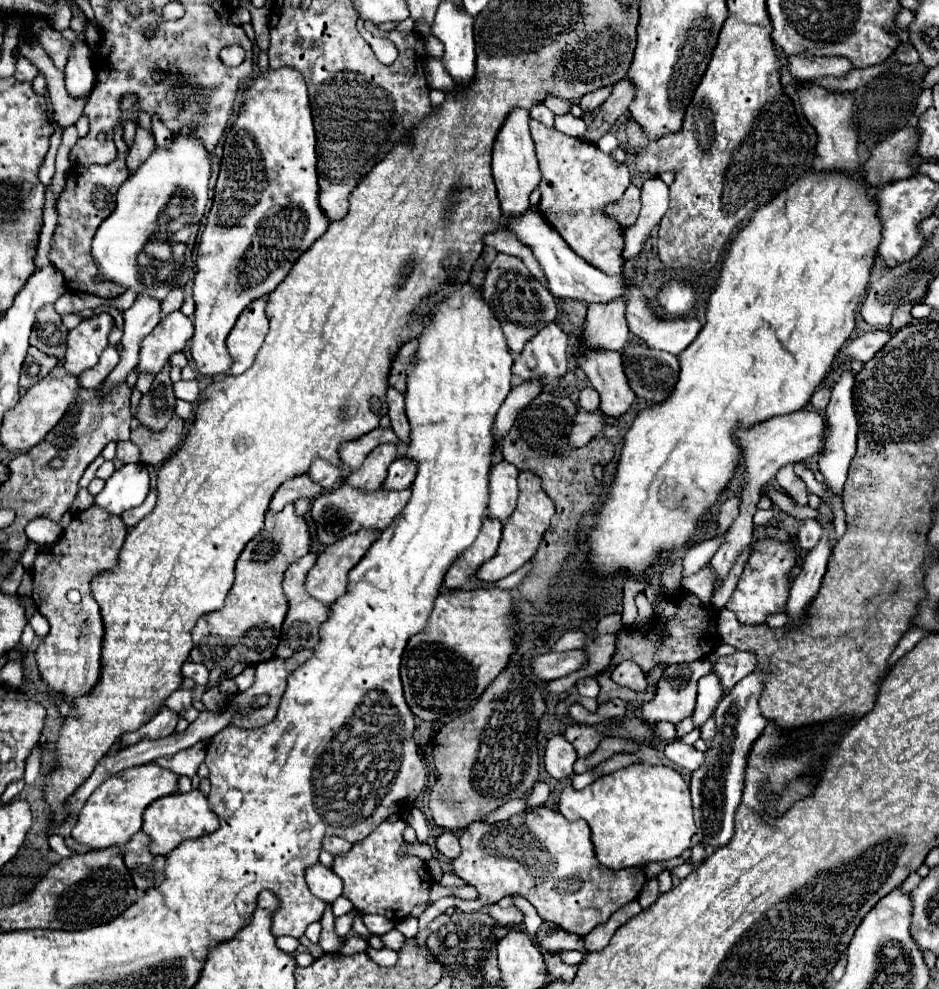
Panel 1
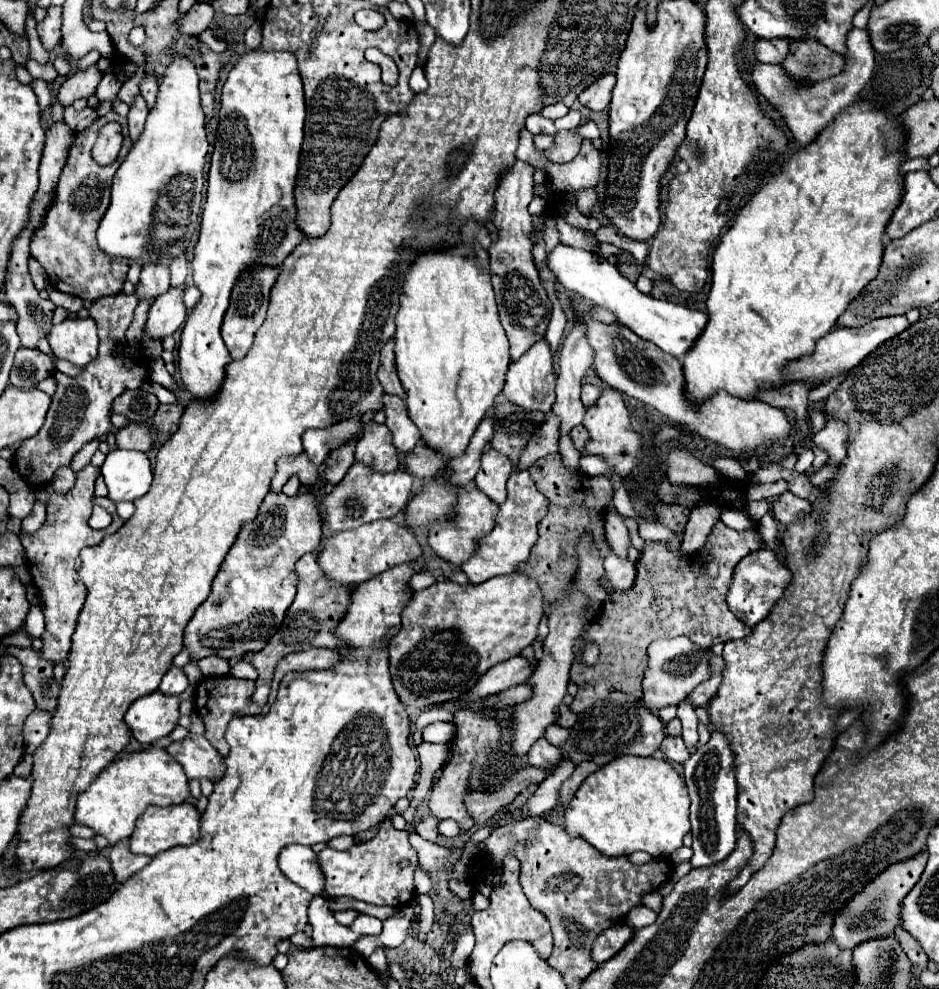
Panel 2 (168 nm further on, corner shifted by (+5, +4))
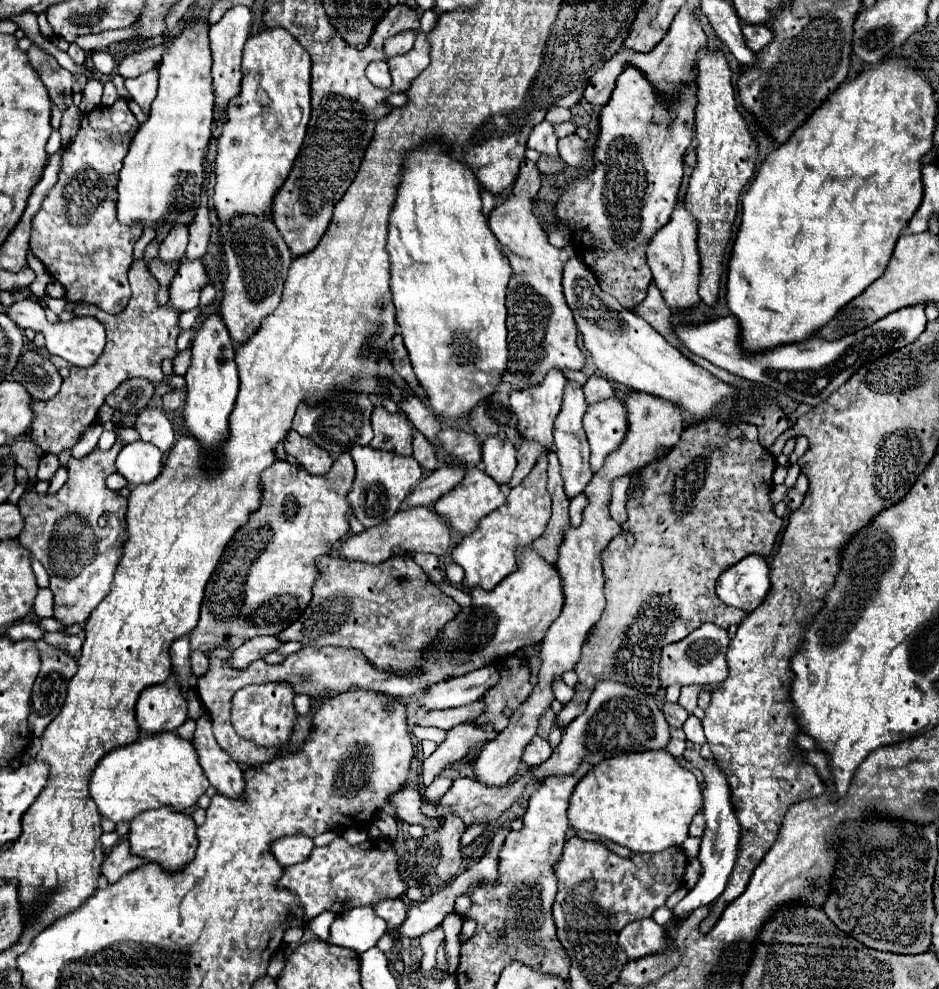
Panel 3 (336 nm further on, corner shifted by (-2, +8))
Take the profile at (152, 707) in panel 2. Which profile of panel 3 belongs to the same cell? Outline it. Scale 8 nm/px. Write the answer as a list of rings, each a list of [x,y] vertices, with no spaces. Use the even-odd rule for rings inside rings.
[[[171,676],[161,684],[145,688],[135,712],[143,732],[173,732],[187,720],[187,700],[183,698],[181,686]]]

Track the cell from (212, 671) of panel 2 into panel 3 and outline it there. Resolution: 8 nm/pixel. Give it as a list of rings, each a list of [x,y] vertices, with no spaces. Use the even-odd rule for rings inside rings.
[[[257,636],[257,638],[251,638],[247,644],[243,644],[239,650],[233,652],[233,658],[229,660],[229,664],[233,668],[247,668],[247,664],[251,664],[253,660],[259,660],[265,654],[275,652],[281,646],[283,646],[283,642],[279,640],[279,636]]]

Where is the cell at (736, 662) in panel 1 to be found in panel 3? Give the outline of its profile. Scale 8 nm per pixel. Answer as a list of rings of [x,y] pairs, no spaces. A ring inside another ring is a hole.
[[[683,686],[681,688],[681,696],[679,696],[679,704],[691,714],[697,708],[697,694],[699,694],[701,686]]]

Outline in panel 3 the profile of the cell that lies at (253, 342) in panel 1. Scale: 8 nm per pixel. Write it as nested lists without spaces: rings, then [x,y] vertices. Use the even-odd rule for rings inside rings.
[[[269,214],[235,216],[223,228],[223,250],[227,262],[227,278],[223,282],[221,316],[231,338],[235,342],[245,342],[261,324],[261,318],[279,306],[283,282],[293,258]]]

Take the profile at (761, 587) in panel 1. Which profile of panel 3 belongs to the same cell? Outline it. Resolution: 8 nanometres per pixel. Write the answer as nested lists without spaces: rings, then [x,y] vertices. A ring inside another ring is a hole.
[[[751,554],[729,566],[717,582],[717,598],[733,608],[753,612],[769,592],[769,566],[765,558]]]

